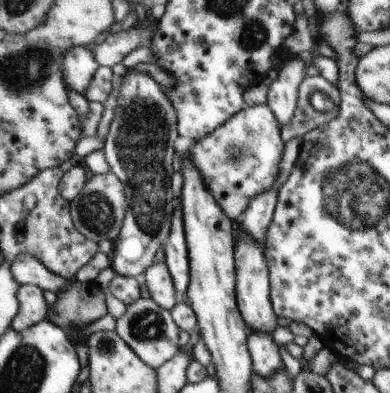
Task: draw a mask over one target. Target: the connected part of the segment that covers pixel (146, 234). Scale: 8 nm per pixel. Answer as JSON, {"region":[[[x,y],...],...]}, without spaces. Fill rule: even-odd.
{"region":[[[130,70],[120,76],[117,105],[109,132],[105,138],[103,152],[111,172],[123,181],[127,202],[127,215],[123,219],[119,236],[113,242],[110,262],[116,274],[141,278],[142,274],[155,262],[154,257],[170,233],[171,217],[180,203],[172,194],[172,168],[175,149],[173,143],[178,139],[177,113],[165,88],[160,86],[148,73]]]}

